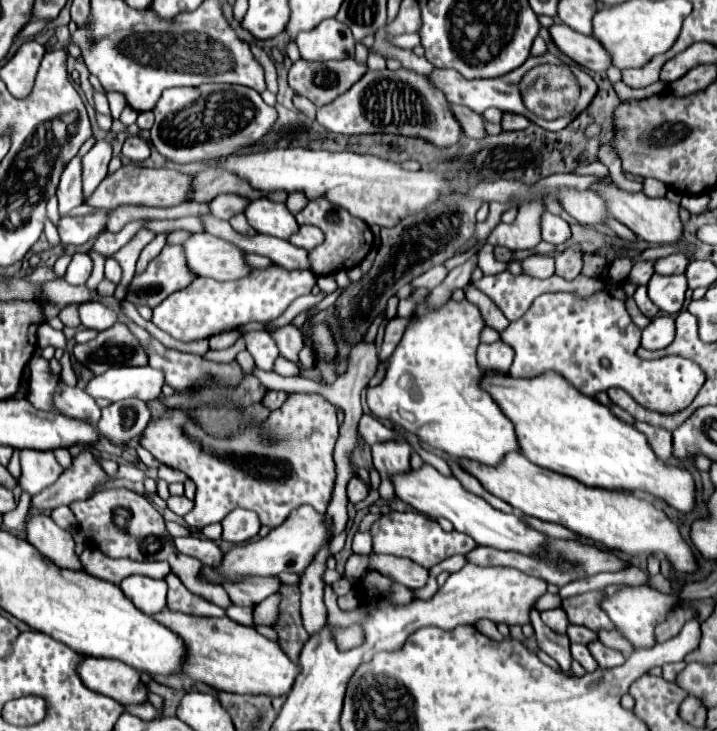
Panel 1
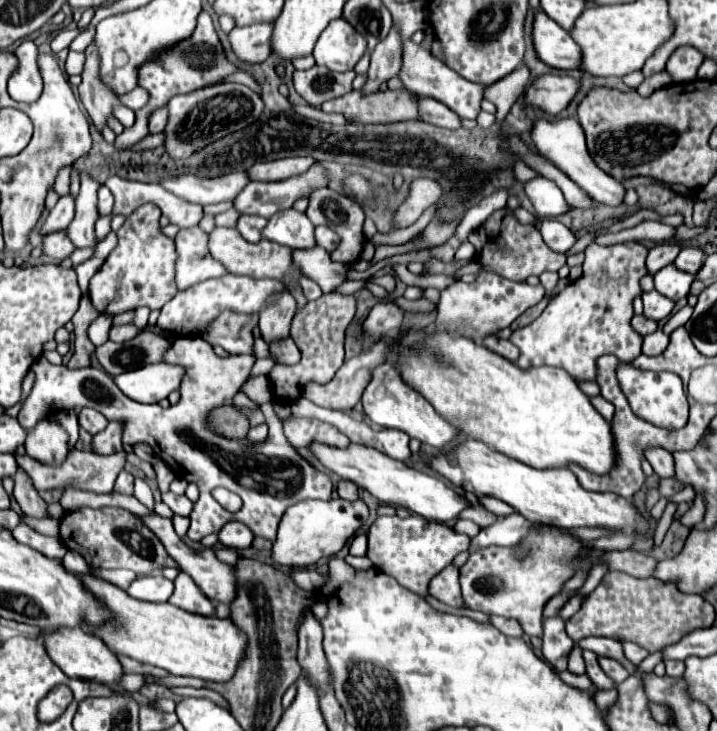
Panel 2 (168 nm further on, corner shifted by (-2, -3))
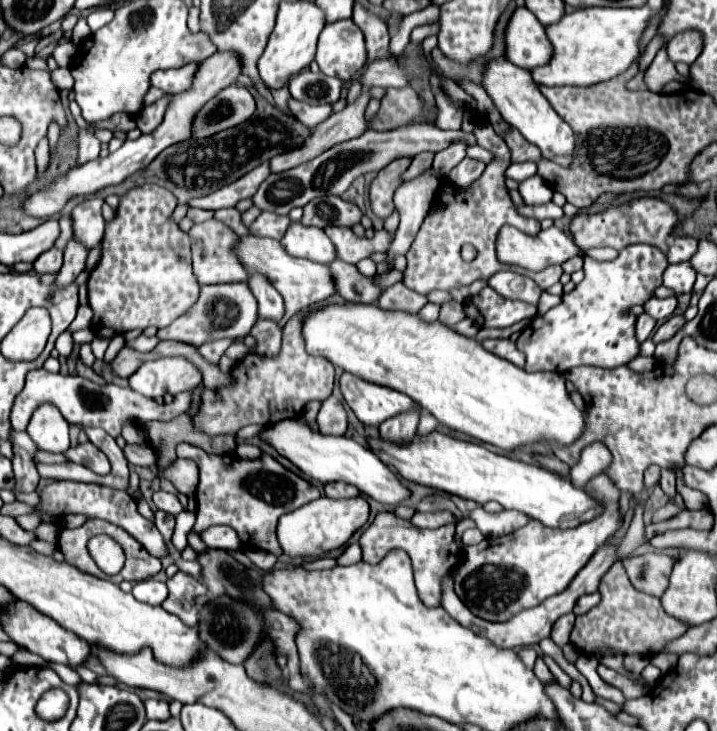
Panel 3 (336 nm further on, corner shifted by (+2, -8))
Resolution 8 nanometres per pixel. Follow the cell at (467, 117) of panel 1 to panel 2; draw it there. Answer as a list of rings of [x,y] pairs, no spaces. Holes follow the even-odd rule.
[[[418,97],[418,121],[448,129],[460,127],[460,117],[454,111],[450,111],[450,107],[430,97]]]

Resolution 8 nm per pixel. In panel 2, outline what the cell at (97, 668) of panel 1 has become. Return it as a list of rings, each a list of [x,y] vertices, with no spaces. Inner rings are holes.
[[[62,627],[58,631],[48,631],[44,633],[44,647],[50,655],[50,659],[70,677],[74,679],[90,679],[96,683],[104,683],[104,685],[116,685],[116,681],[124,675],[122,665],[118,663],[116,655],[106,647],[106,643],[96,637],[90,635],[86,631],[82,631],[80,627]]]

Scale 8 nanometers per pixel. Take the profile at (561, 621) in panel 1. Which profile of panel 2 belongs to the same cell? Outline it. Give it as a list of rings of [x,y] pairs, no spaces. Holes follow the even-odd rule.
[[[576,595],[576,597],[572,597],[564,607],[562,607],[562,611],[560,611],[560,617],[562,619],[570,619],[578,609],[580,609],[580,605],[584,603],[584,599],[586,599],[586,595]]]

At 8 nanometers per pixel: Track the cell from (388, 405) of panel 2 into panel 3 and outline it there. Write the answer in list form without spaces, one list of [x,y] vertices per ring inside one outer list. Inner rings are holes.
[[[344,372],[340,378],[340,390],[344,402],[366,426],[380,426],[384,420],[394,418],[402,412],[418,410],[416,402],[410,400],[406,394],[398,394],[392,388],[370,384],[348,372]]]

